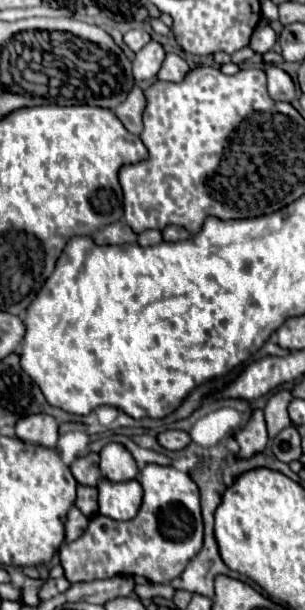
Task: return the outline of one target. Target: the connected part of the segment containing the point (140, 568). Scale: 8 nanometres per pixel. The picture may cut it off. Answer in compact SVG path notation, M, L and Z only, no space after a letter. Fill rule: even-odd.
M147 464L143 468L143 504L133 520L115 520L97 514L85 534L59 548L61 566L69 582L101 580L111 576L145 576L153 584L167 584L177 578L187 562L203 546L203 520L199 508L199 488L189 474L173 466Z

